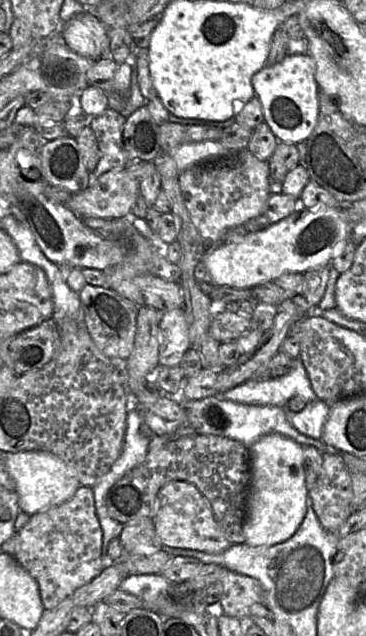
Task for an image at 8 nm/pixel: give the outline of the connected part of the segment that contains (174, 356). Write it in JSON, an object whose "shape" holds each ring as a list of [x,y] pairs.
{"shape":[[[183,309],[163,313],[159,325],[159,342],[159,367],[179,365],[191,347],[188,322]]]}

